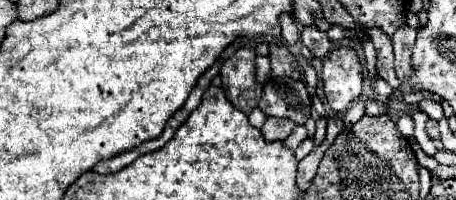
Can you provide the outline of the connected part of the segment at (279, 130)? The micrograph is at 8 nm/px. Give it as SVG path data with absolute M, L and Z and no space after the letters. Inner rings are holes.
M267 117L265 125L261 127L261 133L267 141L283 141L289 137L291 129L293 129L293 121L291 119L279 119L279 117Z

